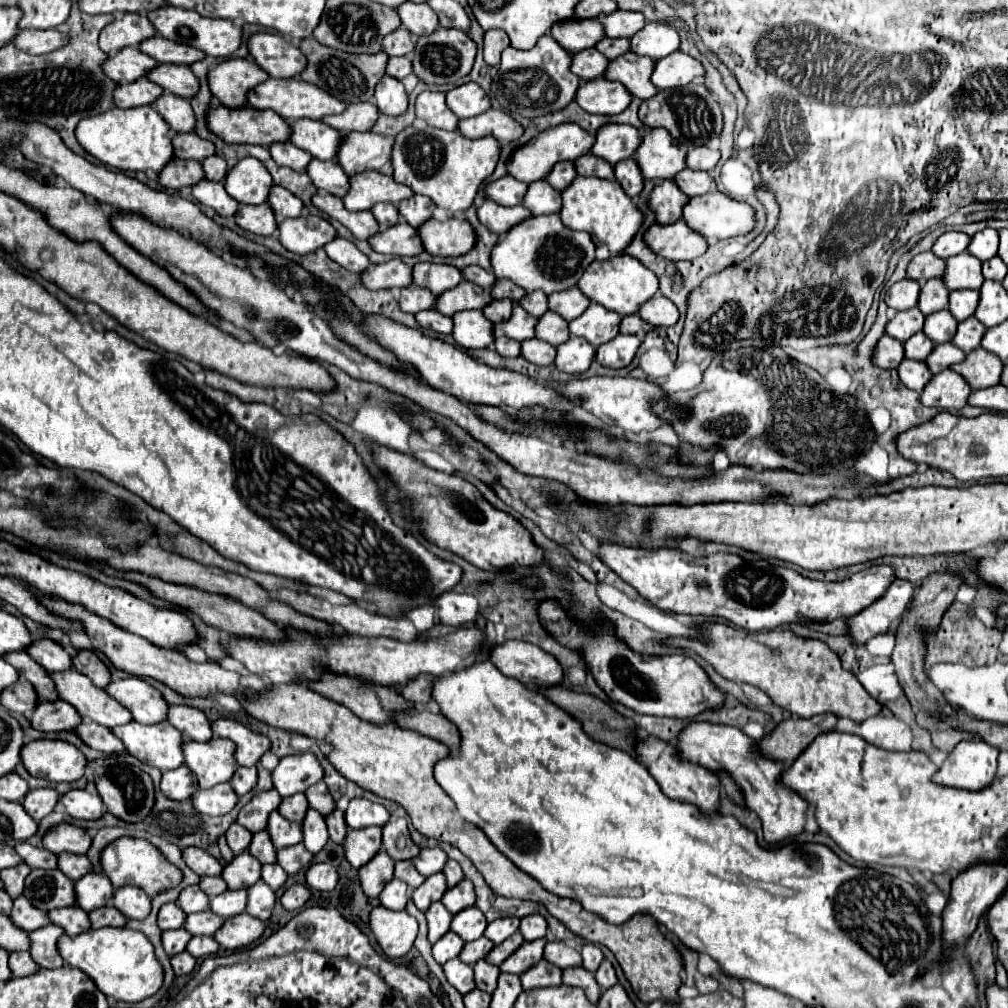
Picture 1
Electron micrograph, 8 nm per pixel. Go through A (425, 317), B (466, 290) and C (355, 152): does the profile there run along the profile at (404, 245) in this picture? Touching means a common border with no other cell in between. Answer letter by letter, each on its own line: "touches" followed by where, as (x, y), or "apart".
A: apart
B: apart
C: apart

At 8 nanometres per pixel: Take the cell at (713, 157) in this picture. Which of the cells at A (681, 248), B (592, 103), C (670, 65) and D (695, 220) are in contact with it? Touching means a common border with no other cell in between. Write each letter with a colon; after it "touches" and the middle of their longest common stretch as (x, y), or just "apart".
A: apart
B: apart
C: apart
D: apart

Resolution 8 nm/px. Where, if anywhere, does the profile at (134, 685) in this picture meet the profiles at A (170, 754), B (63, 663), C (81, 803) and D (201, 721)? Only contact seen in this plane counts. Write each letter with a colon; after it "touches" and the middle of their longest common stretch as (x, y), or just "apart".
A: touches (148, 724)
B: apart
C: apart
D: touches (167, 713)

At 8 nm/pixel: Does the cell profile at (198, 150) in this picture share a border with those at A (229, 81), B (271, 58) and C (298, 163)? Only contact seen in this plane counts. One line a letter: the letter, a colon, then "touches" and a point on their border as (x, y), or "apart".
A: apart
B: apart
C: apart

